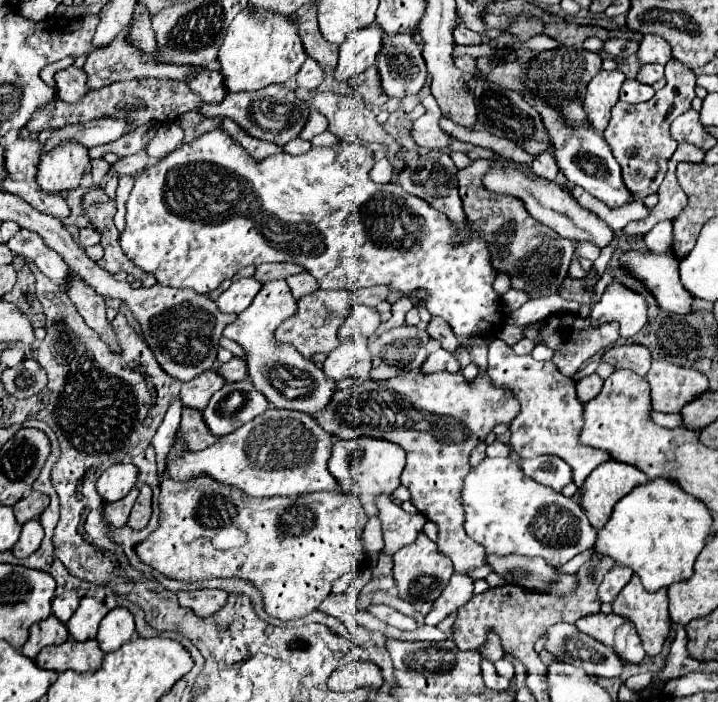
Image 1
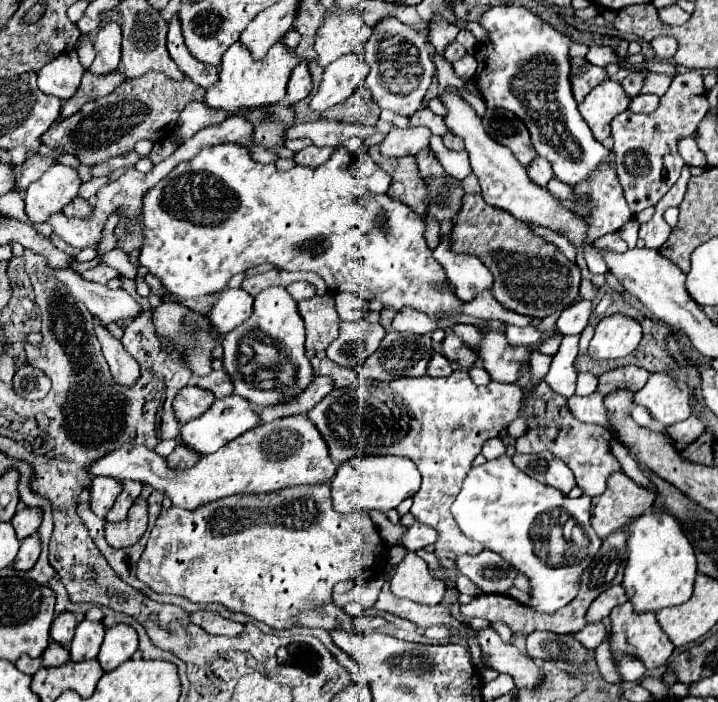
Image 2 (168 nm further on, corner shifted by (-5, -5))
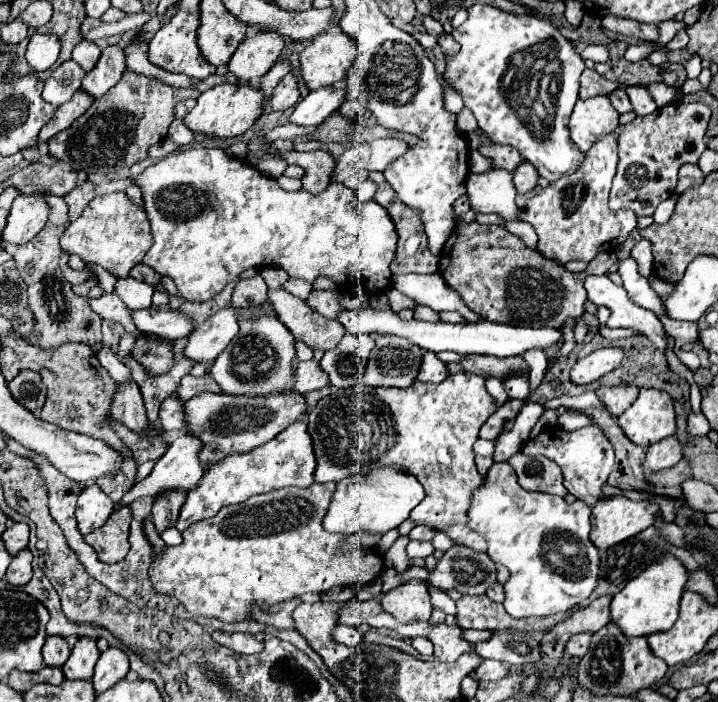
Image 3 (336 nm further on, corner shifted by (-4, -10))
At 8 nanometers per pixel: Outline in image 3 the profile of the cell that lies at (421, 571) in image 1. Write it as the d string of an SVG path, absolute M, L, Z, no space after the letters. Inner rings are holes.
M413 578L385 592L381 598L381 606L399 622L427 620L433 612L427 582L421 582L421 578Z

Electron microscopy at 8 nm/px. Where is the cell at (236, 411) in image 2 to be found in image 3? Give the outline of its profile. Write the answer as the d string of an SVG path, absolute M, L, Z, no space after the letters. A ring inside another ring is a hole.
M185 432L181 438L177 438L173 444L169 444L167 452L157 460L153 472L151 472L145 480L137 482L137 484L123 496L119 506L128 506L137 500L137 498L141 498L141 496L151 496L151 498L155 498L157 494L165 492L165 490L173 490L173 488L191 490L191 488L199 482L199 478L203 476L203 472L205 472L205 466L203 466L201 458L199 458L201 448L203 448L203 442L201 442L197 436Z

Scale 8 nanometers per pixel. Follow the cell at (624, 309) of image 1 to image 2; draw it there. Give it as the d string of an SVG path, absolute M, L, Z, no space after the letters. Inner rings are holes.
M624 315L604 317L596 325L596 333L590 341L588 355L596 361L618 359L630 355L642 339L642 327Z

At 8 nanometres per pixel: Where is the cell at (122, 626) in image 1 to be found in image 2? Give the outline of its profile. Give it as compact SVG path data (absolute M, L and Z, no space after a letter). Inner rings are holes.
M114 625L106 629L104 643L98 653L98 663L100 667L108 673L128 661L138 649L138 635L130 625Z

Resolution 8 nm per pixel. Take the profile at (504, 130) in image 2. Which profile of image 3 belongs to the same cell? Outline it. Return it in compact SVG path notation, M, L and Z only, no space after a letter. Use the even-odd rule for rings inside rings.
M489 142L481 146L481 154L485 154L487 158L493 160L495 168L505 168L509 172L513 172L521 162L521 154L517 148L507 146L507 144L497 144L497 142Z

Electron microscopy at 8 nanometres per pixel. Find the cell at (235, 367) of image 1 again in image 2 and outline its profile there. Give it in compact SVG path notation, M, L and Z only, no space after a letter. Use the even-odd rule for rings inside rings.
M224 369L212 371L210 375L204 375L204 377L198 377L196 385L202 387L202 389L208 389L210 393L214 393L216 399L232 395L232 389L234 389L234 385L232 385L228 373L224 373Z

